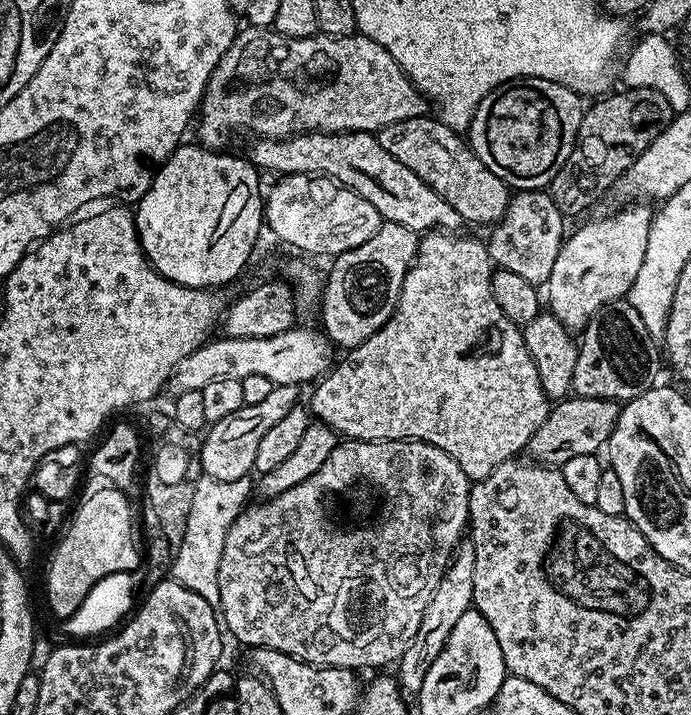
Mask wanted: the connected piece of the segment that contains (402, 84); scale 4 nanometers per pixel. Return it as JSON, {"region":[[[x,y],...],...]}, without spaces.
{"region":[[[248,26],[245,29],[245,32],[244,29],[237,31],[230,50],[226,50],[226,54],[220,59],[219,64],[210,74],[208,87],[204,89],[204,98],[200,101],[198,107],[200,125],[197,126],[196,132],[200,135],[198,137],[199,143],[205,148],[213,150],[227,149],[232,136],[252,136],[251,138],[263,138],[265,140],[286,140],[288,137],[302,132],[370,132],[375,134],[394,122],[406,122],[406,118],[418,118],[429,111],[429,97],[425,96],[412,83],[412,79],[400,69],[398,62],[394,62],[392,55],[382,46],[378,46],[378,42],[374,42],[370,38],[359,34],[351,36],[325,36],[323,34],[314,36],[283,36],[272,28],[253,28]]]}

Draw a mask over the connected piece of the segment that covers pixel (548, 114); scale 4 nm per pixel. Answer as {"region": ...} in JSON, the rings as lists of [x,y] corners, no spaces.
{"region":[[[523,76],[499,84],[493,92],[488,92],[474,110],[466,139],[471,144],[476,157],[498,174],[502,182],[512,190],[544,190],[551,185],[552,179],[566,166],[570,154],[580,139],[580,127],[586,111],[586,104],[581,93],[546,78]]]}

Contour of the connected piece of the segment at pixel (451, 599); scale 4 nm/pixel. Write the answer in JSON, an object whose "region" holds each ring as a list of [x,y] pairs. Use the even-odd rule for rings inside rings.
{"region":[[[461,539],[457,549],[452,554],[448,569],[442,574],[430,602],[426,606],[426,614],[422,614],[422,622],[418,625],[418,634],[406,646],[406,650],[394,668],[394,676],[400,685],[400,693],[405,698],[419,697],[422,682],[426,682],[426,673],[434,666],[434,658],[442,654],[446,642],[450,638],[450,630],[458,623],[458,618],[466,614],[472,607],[474,594],[474,546],[471,539]]]}

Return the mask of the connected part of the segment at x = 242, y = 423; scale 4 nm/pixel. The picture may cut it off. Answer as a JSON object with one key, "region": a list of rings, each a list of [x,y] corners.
{"region":[[[277,384],[270,390],[270,395],[257,404],[245,404],[230,418],[222,418],[222,422],[211,425],[203,433],[198,444],[200,471],[205,476],[218,479],[219,482],[234,482],[235,479],[247,477],[255,469],[254,457],[258,455],[258,445],[266,435],[266,430],[297,407],[301,389],[295,384]]]}

